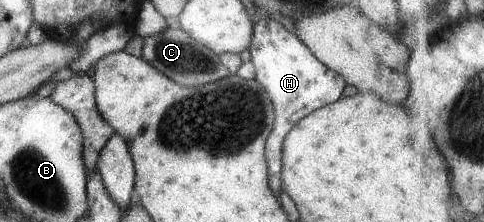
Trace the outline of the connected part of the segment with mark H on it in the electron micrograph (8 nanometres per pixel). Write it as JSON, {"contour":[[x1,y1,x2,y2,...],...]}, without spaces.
{"contour":[[259,19,256,22,248,48,251,51,250,66,254,70,250,79,255,79,264,88,275,109,275,121,264,146,264,155,268,166,267,184,278,199,282,191,282,144,287,133,309,113,339,100,347,84,341,75,323,66,300,38,289,32,279,21]]}

